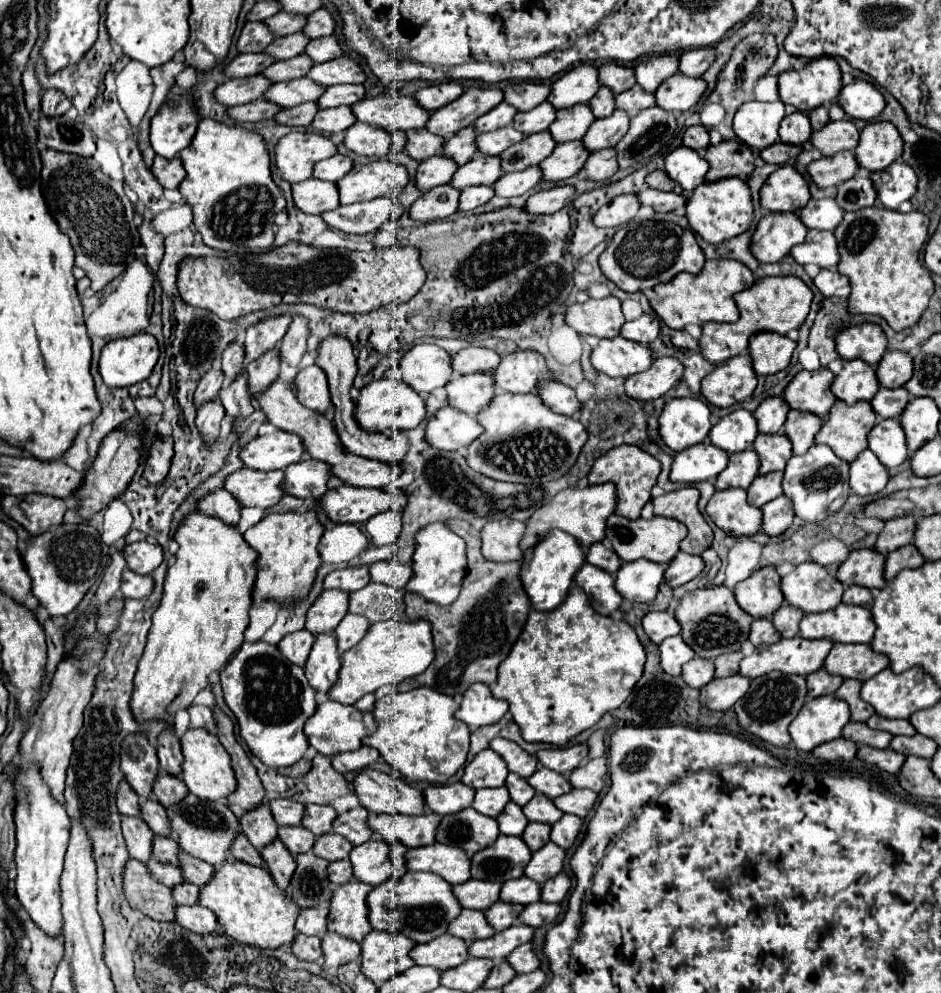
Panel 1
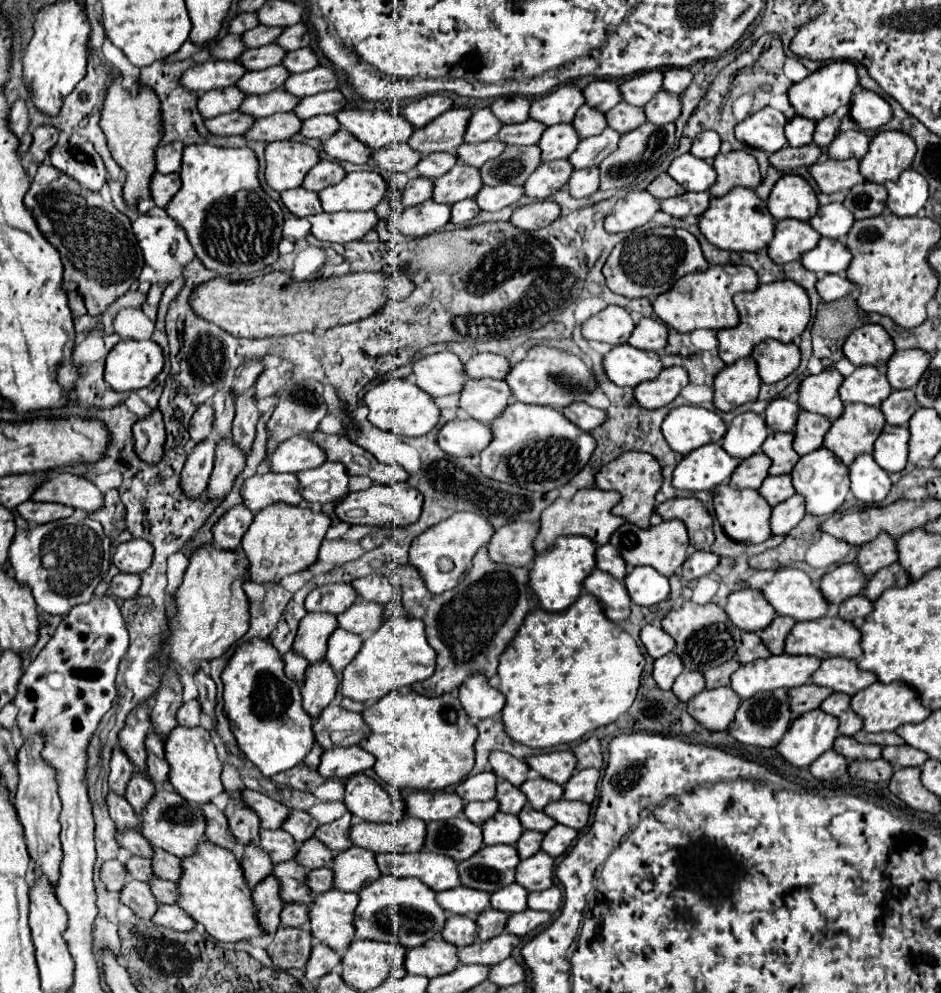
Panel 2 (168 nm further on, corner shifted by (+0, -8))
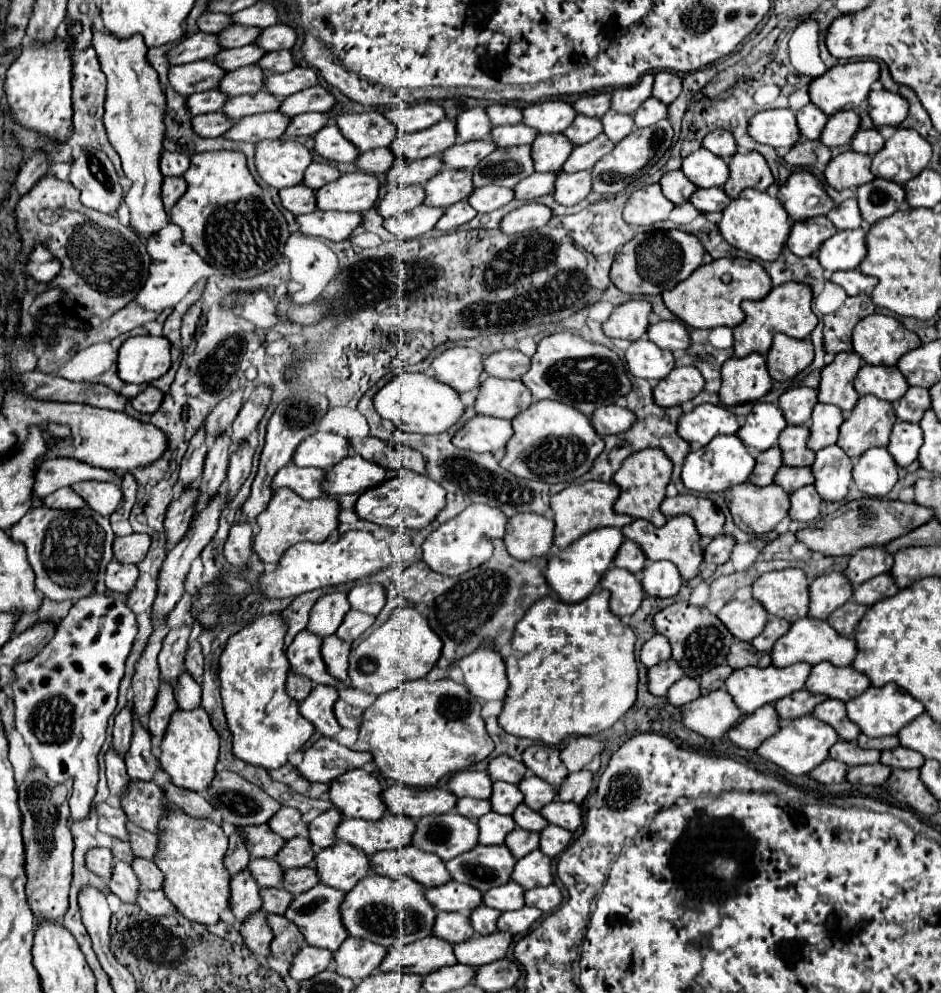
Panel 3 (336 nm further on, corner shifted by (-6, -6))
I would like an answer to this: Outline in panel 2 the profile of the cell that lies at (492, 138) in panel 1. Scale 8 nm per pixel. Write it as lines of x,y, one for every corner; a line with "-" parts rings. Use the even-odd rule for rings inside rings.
493,138
489,142
481,142
481,144
461,144
457,148
457,156
465,164
475,166
475,168
481,168
487,160
493,160
493,158
501,156
505,148
507,146
501,140

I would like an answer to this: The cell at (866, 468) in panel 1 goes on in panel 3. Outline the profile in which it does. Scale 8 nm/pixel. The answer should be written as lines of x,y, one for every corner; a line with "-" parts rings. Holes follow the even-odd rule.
887,448
867,450
853,466
855,486
869,496
885,496
897,482
897,464

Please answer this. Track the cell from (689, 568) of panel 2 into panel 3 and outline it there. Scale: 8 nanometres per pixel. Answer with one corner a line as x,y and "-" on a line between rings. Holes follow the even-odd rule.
719,534
715,536
709,546
705,548
705,562
713,562
713,564
725,564
731,556
731,550
735,546
735,538
729,534

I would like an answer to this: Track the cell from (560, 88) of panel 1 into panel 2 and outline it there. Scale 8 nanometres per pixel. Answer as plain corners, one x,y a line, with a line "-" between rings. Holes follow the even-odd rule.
565,84
547,96
535,98
531,104
529,116
533,120
543,122
545,126
553,126
553,124
561,124
561,122
569,124
569,122
573,122
575,112
583,104
585,104
583,90
579,90
577,86

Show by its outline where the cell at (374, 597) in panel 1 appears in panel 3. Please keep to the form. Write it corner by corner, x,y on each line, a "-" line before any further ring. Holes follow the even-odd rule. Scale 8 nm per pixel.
349,610
349,614
347,614
345,620
343,620
343,624
337,628
335,636
341,638
343,642
353,642
353,640
357,640
373,622
375,622
375,618
371,618
369,614
359,614
359,610

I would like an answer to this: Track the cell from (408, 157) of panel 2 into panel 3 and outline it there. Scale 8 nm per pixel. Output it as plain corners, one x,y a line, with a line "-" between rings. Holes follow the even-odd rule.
375,148
375,150
369,150
367,154
359,154
359,158
355,160
355,166
369,174
381,174
393,166
393,160
395,160
395,154
391,154
389,148

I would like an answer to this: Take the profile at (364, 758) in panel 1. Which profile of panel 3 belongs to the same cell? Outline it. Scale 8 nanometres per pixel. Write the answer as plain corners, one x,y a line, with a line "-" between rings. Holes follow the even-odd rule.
319,738
303,752
303,760
297,770
309,782
331,782
347,770
361,768
371,760
373,758
367,752
349,750
333,738

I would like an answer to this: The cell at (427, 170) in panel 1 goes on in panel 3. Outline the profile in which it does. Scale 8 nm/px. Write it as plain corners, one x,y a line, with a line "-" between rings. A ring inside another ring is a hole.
401,186
401,188
391,188
379,202
377,214
383,218
391,218
395,214
403,214
413,210
415,206
423,204
423,188
421,186

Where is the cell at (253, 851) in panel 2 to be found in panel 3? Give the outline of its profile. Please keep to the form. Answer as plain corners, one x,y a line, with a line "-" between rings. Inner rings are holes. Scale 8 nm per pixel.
247,870
231,878
231,894
229,894
229,912
237,918
237,922
245,922
249,914
261,908
259,886

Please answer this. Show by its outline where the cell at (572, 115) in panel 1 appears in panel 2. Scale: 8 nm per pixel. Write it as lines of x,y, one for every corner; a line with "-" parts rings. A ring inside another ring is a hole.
555,124
547,128
539,140
541,160
551,162
559,158
569,158
579,144
579,134
571,124

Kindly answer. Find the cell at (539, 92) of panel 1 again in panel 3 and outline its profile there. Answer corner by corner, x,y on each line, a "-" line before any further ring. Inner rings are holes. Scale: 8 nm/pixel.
491,104
485,108
489,120
493,126
505,126
505,124
519,124
523,114
513,104

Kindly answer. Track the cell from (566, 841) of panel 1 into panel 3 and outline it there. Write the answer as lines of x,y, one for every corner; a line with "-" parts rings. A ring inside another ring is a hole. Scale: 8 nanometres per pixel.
547,826
541,830
541,842
539,842
539,850
549,856
555,858
557,854
561,854
571,842
571,832
563,830
559,826

